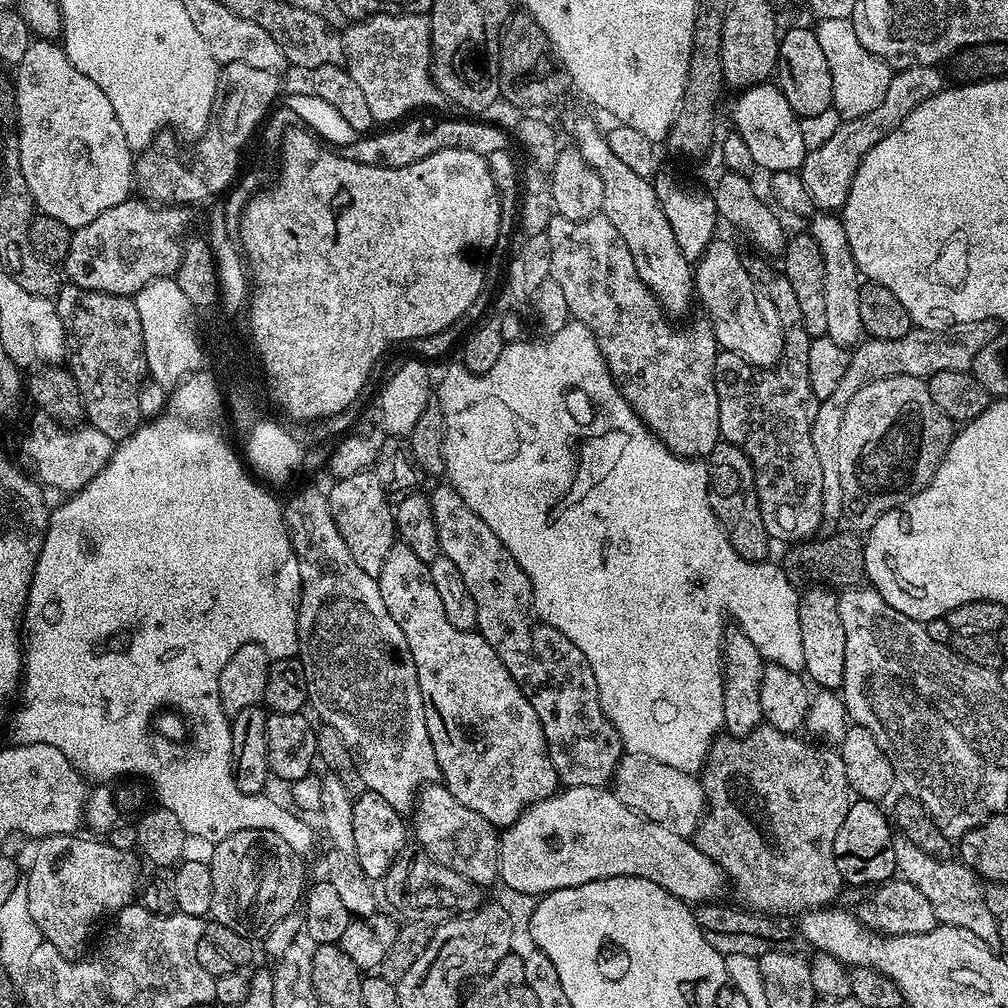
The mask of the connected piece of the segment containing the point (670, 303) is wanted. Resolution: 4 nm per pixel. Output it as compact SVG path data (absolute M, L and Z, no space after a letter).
M580 116L572 124L572 136L576 139L575 151L602 178L602 194L604 207L602 214L622 234L622 242L630 250L630 258L634 258L634 270L638 270L638 278L646 282L646 286L656 296L656 301L663 306L669 317L677 318L688 307L694 304L694 268L690 260L684 256L678 246L674 230L663 213L655 192L653 181L642 174L634 174L610 150L607 135L588 116Z

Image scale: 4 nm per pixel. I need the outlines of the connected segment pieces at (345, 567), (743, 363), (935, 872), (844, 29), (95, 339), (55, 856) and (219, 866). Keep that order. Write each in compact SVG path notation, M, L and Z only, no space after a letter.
M304 488L301 492L294 493L289 498L288 504L286 500L282 511L284 527L288 529L288 534L292 539L292 549L298 560L300 605L296 607L296 642L298 645L298 659L308 687L308 704L337 732L335 735L338 737L339 743L343 744L344 749L354 758L354 766L358 766L358 774L362 774L365 789L384 798L386 802L390 803L390 806L395 808L396 812L409 813L420 789L429 782L436 782L441 779L440 767L430 742L428 723L424 717L424 699L418 690L414 658L410 658L410 646L406 646L406 638L402 638L402 630L398 630L398 622L394 622L394 618L390 618L390 610L386 610L386 602L382 602L379 579L366 574L366 570L358 567L358 562L354 562L350 550L346 550L346 542L342 542L342 534L338 534L338 526L334 526L334 518L330 514L327 495L323 491L319 492L316 488Z
M784 330L784 355L779 364L770 368L759 368L751 364L746 358L742 358L736 352L726 352L723 350L716 353L716 365L714 374L716 375L716 389L718 390L718 422L720 423L720 435L723 443L736 444L747 454L752 463L752 468L756 472L756 493L758 502L762 510L762 522L766 522L766 532L773 540L788 540L787 542L803 542L811 540L821 531L823 518L820 517L820 470L817 468L816 456L813 455L812 445L809 444L808 432L814 426L814 418L818 414L820 401L816 399L814 390L810 390L810 378L808 377L808 359L810 358L810 346L813 337L806 334L806 330Z
M903 838L893 839L892 845L897 873L906 878L909 884L922 890L922 895L930 902L930 906L934 906L934 914L940 924L967 929L968 924L976 924L979 920L984 924L993 923L994 917L990 910L986 910L981 881L965 864L952 858L940 860L938 857L928 856L926 851Z
M830 18L819 21L814 28L818 43L826 53L826 62L830 62L830 74L834 82L832 108L840 115L841 121L862 118L862 114L870 114L878 102L886 94L892 81L893 69L885 60L880 60L862 42L858 42L858 34L854 30L851 19Z
M71 282L65 283L54 299L68 347L66 367L77 383L87 423L114 442L124 440L141 423L138 394L148 371L136 301L82 289Z
M73 834L70 836L46 836L39 841L40 844L36 848L36 853L32 856L32 869L27 869L26 879L28 882L29 906L31 917L34 918L38 924L38 930L41 931L43 939L58 950L58 954L62 954L68 960L79 960L89 951L88 939L92 936L92 927L99 922L103 916L111 917L113 914L120 911L121 908L127 908L129 904L133 903L134 897L138 892L138 883L136 884L136 860L137 857L131 856L128 852L123 852L120 848L115 848L112 844L103 844L103 839L88 838L92 840L83 840L83 835Z
M238 830L238 834L230 834L230 838L215 841L212 860L207 861L212 883L211 919L238 934L249 938L263 938L274 929L282 918L297 911L306 895L306 879L304 880L304 864L301 853L290 850L278 834L270 834L270 830Z

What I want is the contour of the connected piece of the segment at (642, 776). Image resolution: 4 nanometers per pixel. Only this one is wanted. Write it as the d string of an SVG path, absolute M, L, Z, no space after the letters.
M621 755L610 788L630 810L679 836L695 837L696 829L706 816L703 783L691 772L674 770L674 766L665 766L650 758Z

